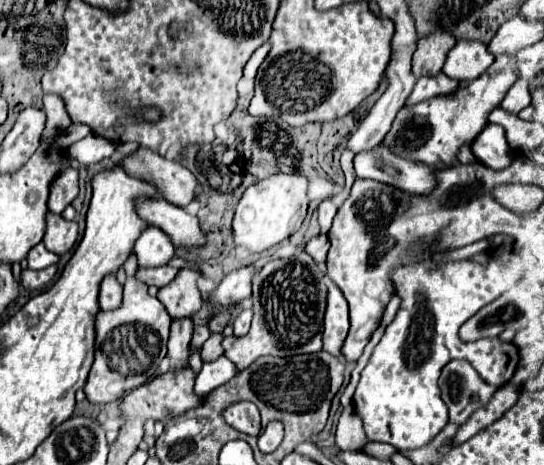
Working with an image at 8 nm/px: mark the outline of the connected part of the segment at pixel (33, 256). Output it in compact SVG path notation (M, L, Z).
M39 243L29 251L27 261L29 261L29 269L45 269L49 265L55 265L59 261L59 257L55 253L47 251L43 243Z

